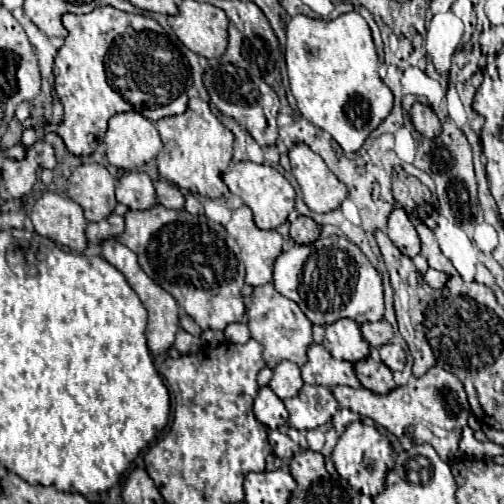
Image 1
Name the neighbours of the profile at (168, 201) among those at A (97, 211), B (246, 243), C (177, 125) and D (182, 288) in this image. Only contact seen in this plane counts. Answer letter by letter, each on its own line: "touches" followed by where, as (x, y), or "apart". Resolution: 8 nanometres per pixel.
A: apart
B: apart
C: touches (173, 184)
D: touches (167, 207)

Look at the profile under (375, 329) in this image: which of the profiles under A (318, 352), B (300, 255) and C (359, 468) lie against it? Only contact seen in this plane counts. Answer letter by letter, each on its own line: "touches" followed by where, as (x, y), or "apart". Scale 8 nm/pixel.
A: apart
B: touches (371, 321)
C: apart

